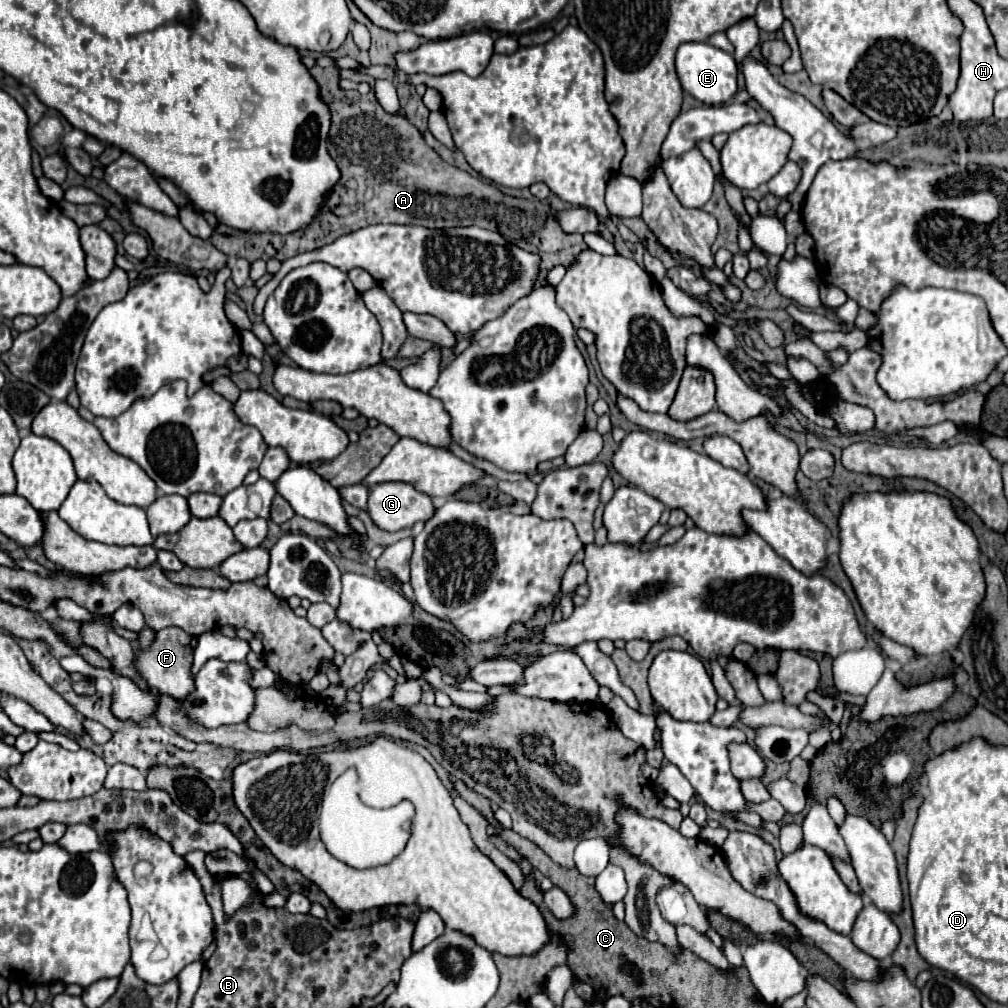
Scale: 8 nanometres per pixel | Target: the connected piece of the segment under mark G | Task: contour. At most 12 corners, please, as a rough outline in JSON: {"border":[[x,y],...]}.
{"border":[[405,482],[369,490],[369,516],[389,532],[435,514],[427,494]]}

